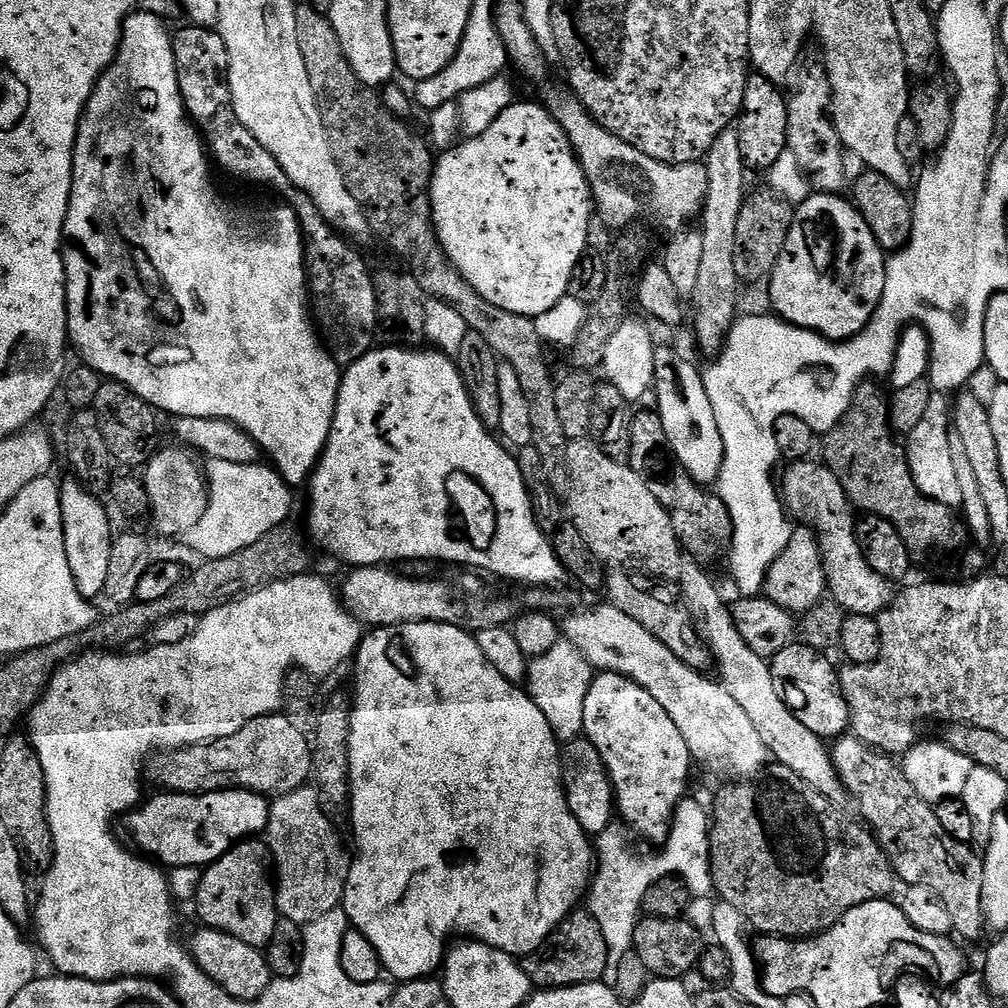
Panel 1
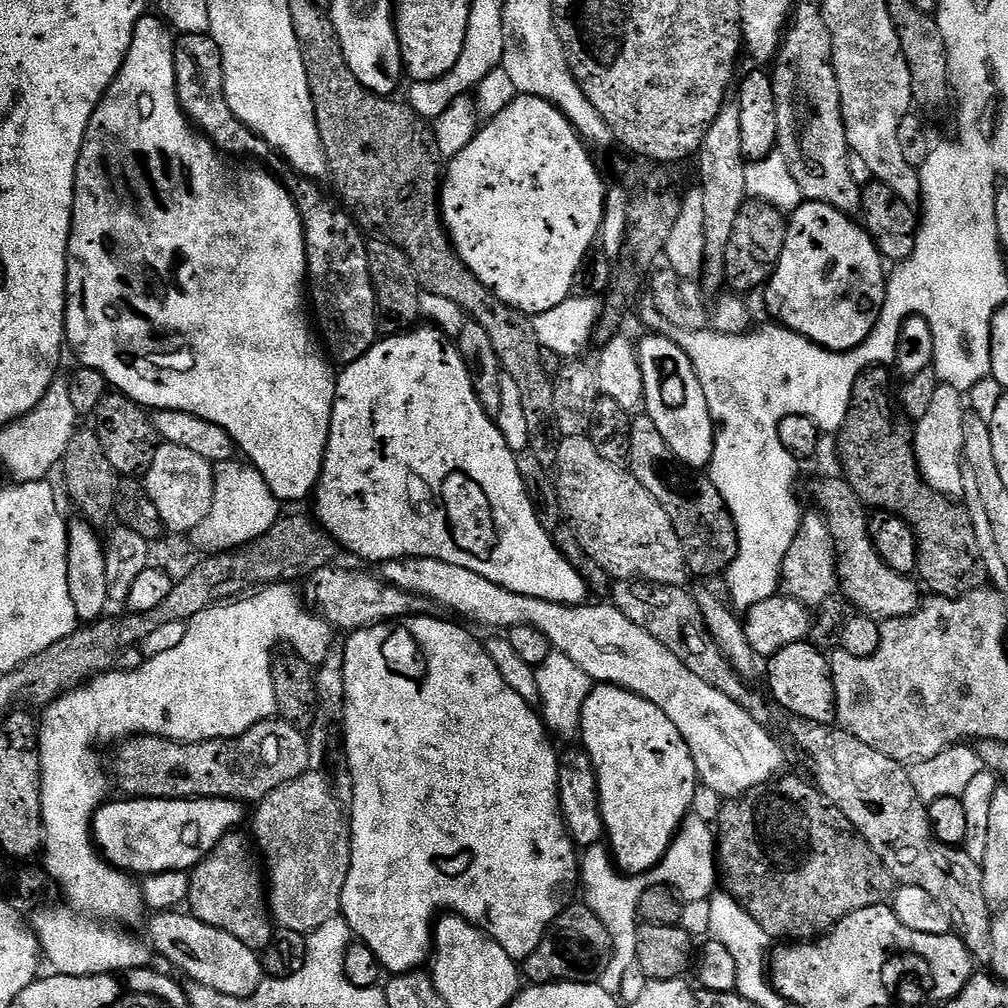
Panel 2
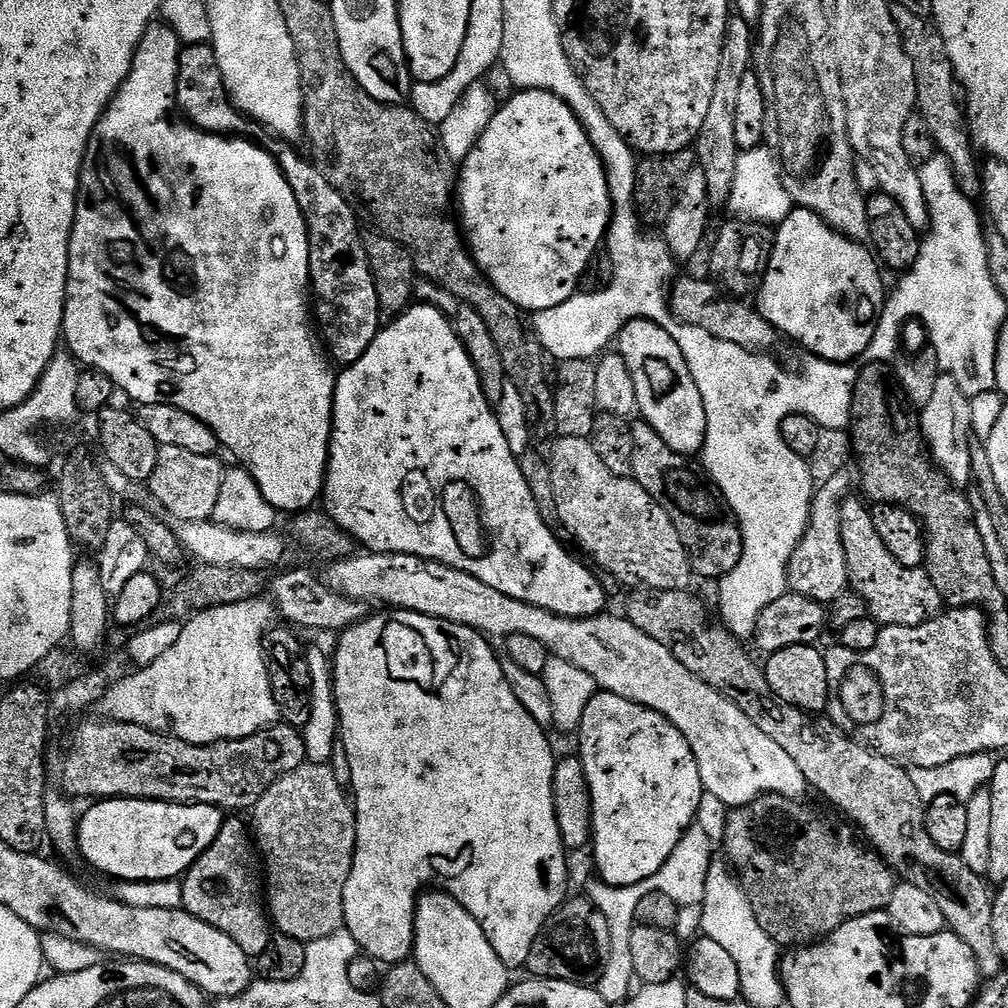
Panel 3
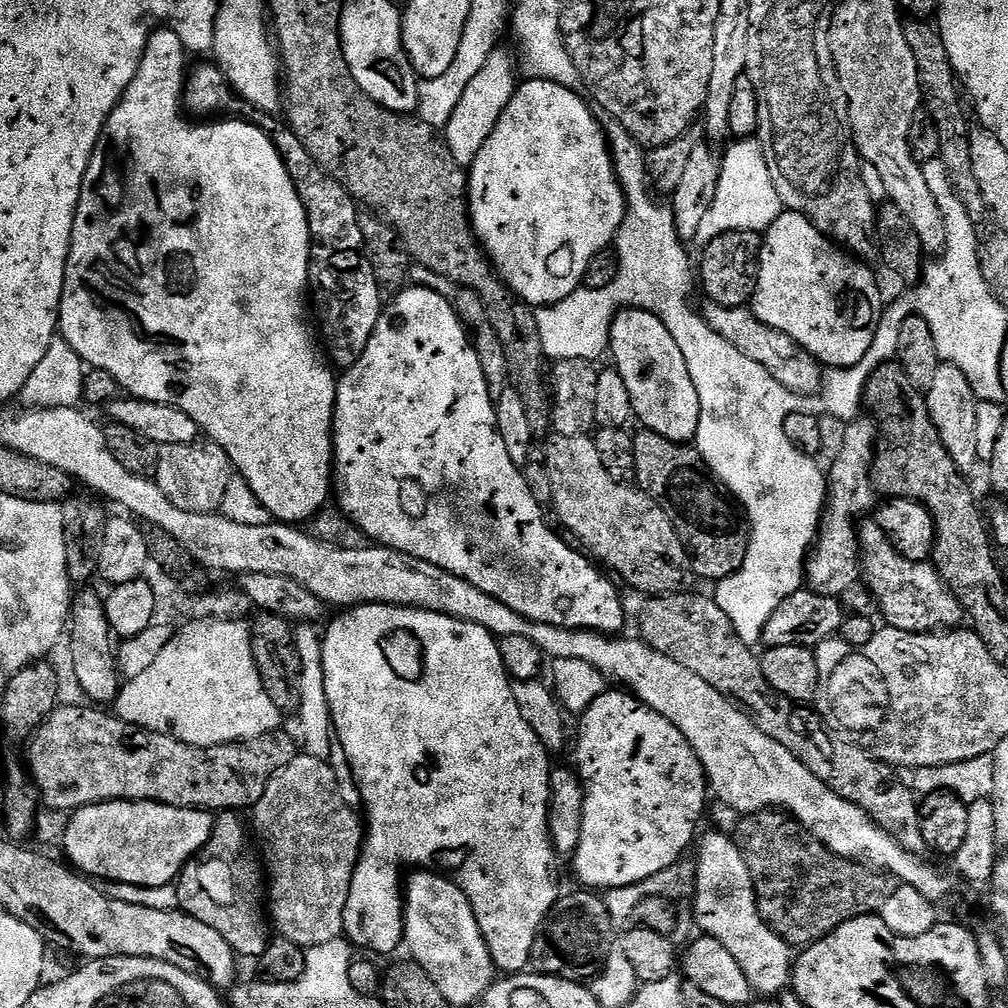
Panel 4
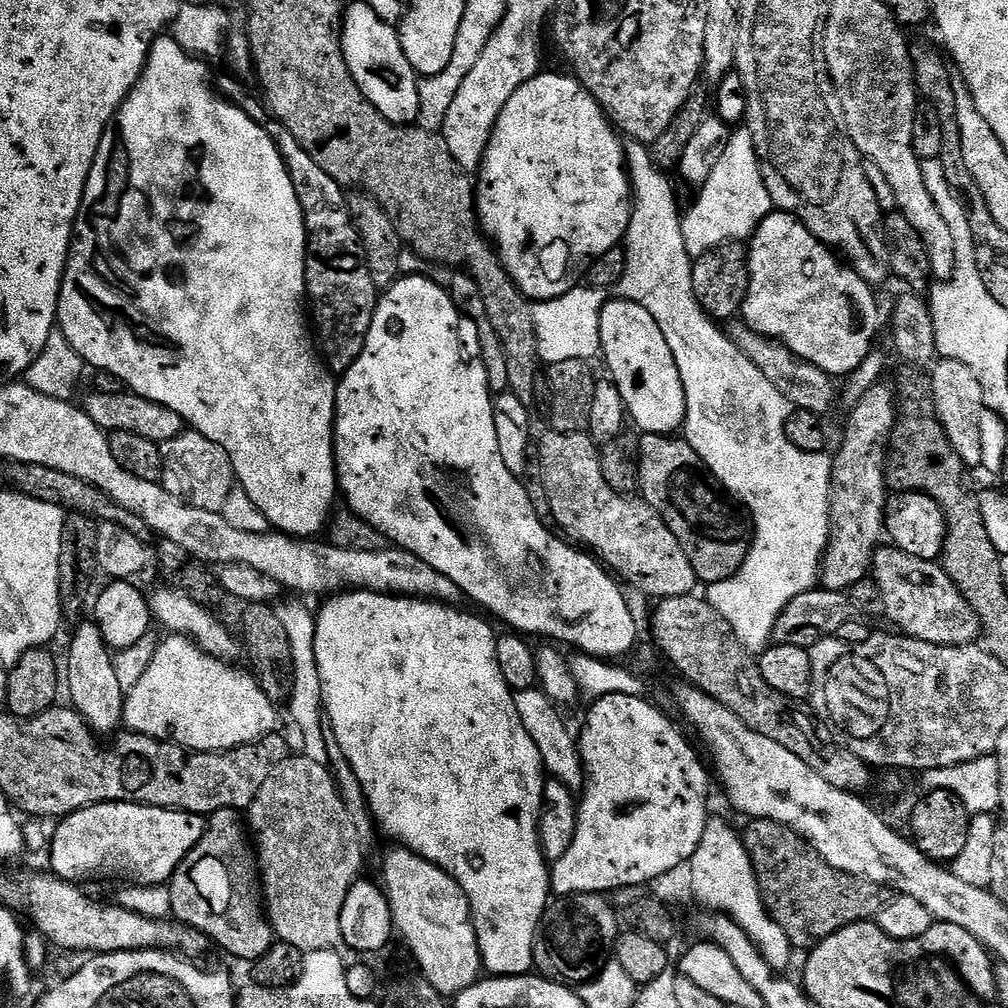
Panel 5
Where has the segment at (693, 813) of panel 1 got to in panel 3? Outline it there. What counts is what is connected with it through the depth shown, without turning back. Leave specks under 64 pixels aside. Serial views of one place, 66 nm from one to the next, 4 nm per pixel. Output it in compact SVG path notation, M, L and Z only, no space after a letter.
M697 822L686 832L674 853L667 859L666 865L662 866L662 870L654 874L654 877L628 887L612 887L599 878L592 878L587 884L585 892L587 899L605 915L606 922L609 923L610 962L606 962L606 970L594 986L596 992L602 994L602 998L609 1006L620 1003L623 1005L634 992L632 984L634 985L636 980L636 971L634 957L631 955L630 937L637 927L636 914L639 903L649 894L662 893L683 909L699 907L706 894L706 878L713 861L712 838L702 824Z

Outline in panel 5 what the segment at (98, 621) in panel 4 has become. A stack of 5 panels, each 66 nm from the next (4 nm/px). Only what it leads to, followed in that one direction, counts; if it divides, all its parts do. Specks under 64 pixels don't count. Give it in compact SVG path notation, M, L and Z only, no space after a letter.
M95 622L81 623L72 641L68 644L68 668L66 664L66 688L71 707L97 734L115 733L124 724L126 692L114 674L113 649L102 638L100 627Z

